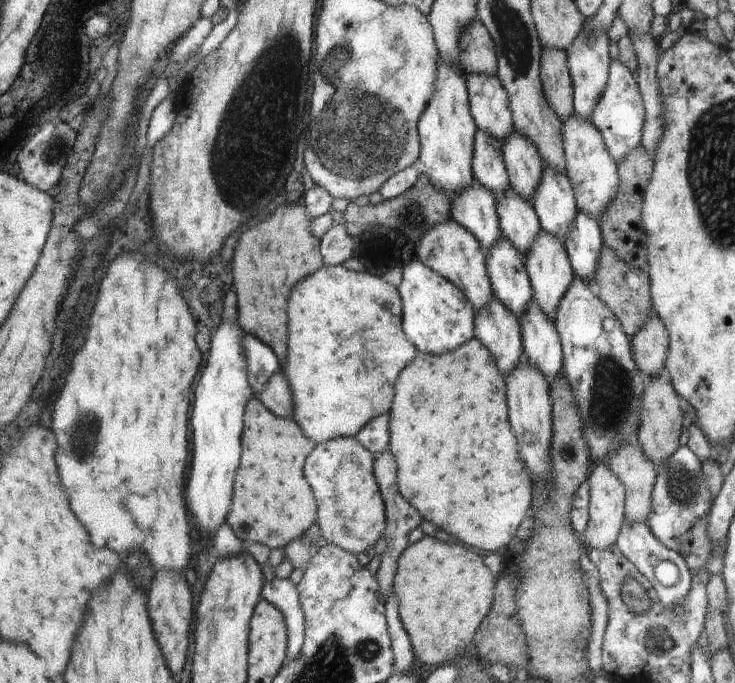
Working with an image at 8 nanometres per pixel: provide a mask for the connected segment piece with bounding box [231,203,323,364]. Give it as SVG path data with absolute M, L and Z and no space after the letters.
M292 203L278 206L266 224L260 222L246 230L234 252L231 275L237 294L238 324L265 342L279 358L286 362L288 340L287 300L290 290L300 278L311 275L322 266L321 242L310 230L310 216L304 204Z

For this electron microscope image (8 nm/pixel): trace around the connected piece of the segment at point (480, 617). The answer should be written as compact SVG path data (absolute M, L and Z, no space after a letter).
M428 535L409 544L399 556L393 590L399 600L399 615L410 637L415 658L426 666L442 667L462 652L466 653L468 644L473 642L472 638L490 614L495 600L494 576L474 550Z

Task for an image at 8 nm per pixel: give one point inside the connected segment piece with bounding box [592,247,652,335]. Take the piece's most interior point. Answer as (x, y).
(623, 287)

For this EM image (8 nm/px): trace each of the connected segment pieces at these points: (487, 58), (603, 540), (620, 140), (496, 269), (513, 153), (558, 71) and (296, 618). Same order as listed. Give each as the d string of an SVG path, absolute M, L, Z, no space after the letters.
M478 18L464 30L460 52L460 68L467 73L496 75L498 58L494 39Z
M595 462L592 466L589 483L590 518L583 532L589 550L604 551L614 546L625 520L625 488L619 477L611 471L606 462Z
M620 59L609 64L609 75L606 86L596 103L590 120L603 135L607 151L616 162L621 162L632 150L642 144L643 128L646 126L646 106L640 92L638 80L627 65Z
M502 234L498 246L486 253L486 261L494 296L518 316L526 314L534 294L526 256Z
M516 130L505 136L502 146L509 186L531 200L543 169L539 149L526 135Z
M542 47L541 76L546 101L558 113L561 119L570 119L574 112L574 84L570 66L567 64L567 51L557 48Z
M274 578L272 582L265 582L262 598L271 602L284 616L289 644L284 665L296 660L305 639L305 616L300 604L299 592L288 579Z

